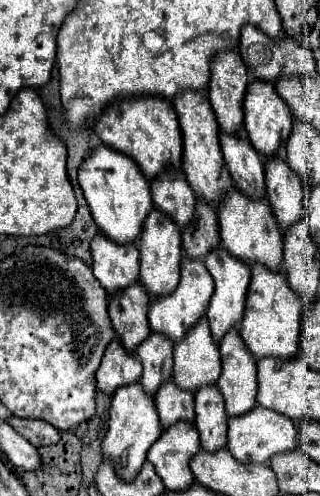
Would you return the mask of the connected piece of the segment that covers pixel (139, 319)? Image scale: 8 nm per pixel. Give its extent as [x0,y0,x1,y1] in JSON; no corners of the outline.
[109,283,151,353]

